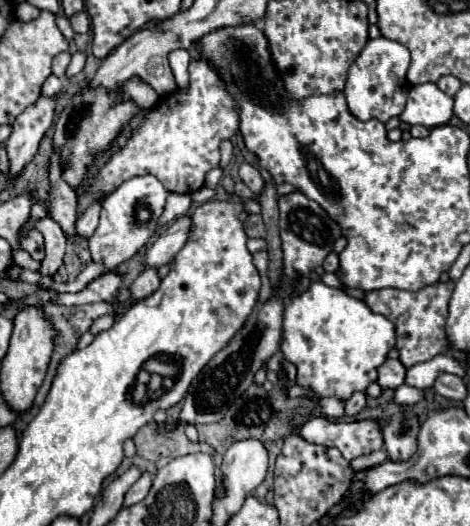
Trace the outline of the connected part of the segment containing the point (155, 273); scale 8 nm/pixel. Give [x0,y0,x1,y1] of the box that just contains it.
[131,268,161,302]

